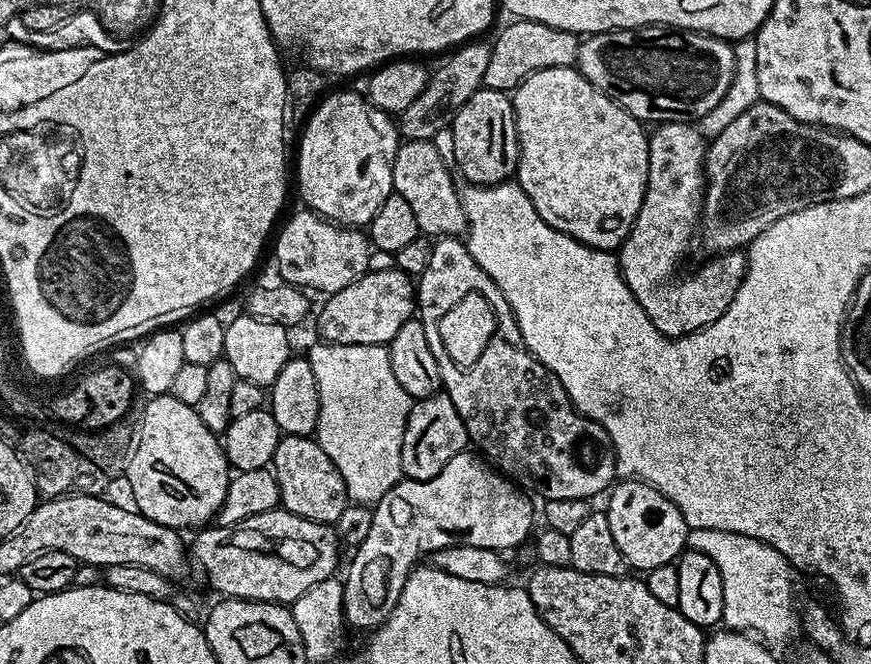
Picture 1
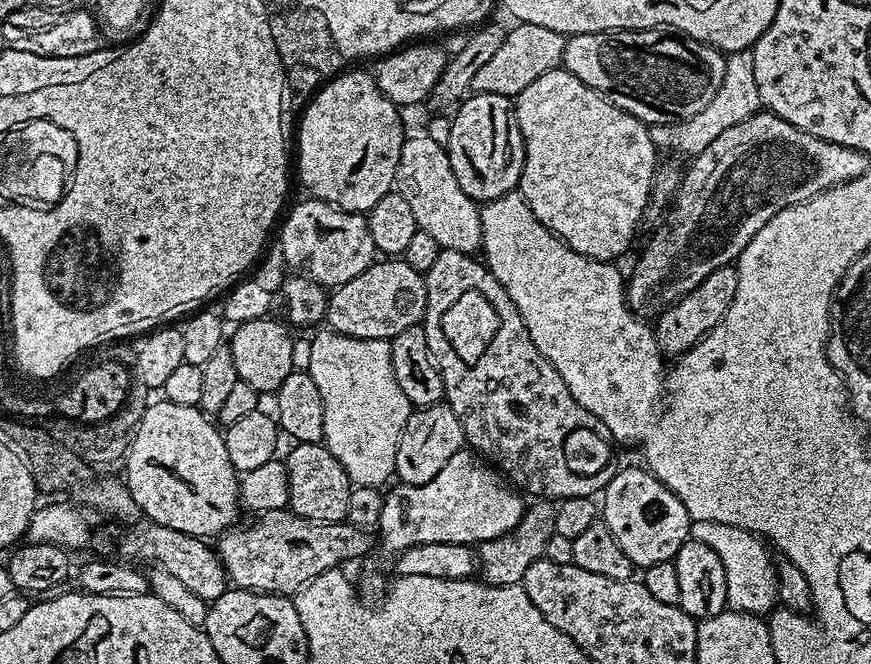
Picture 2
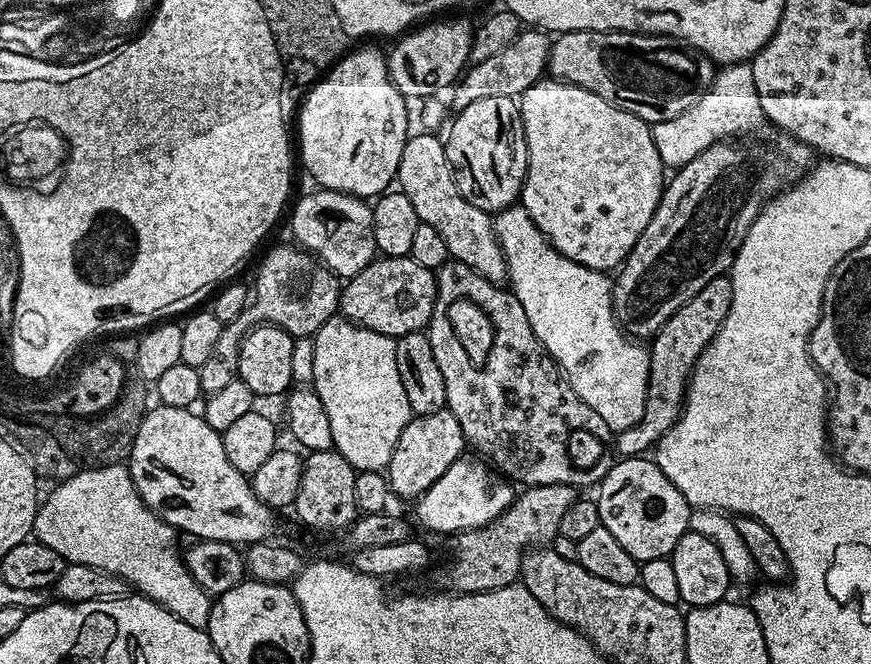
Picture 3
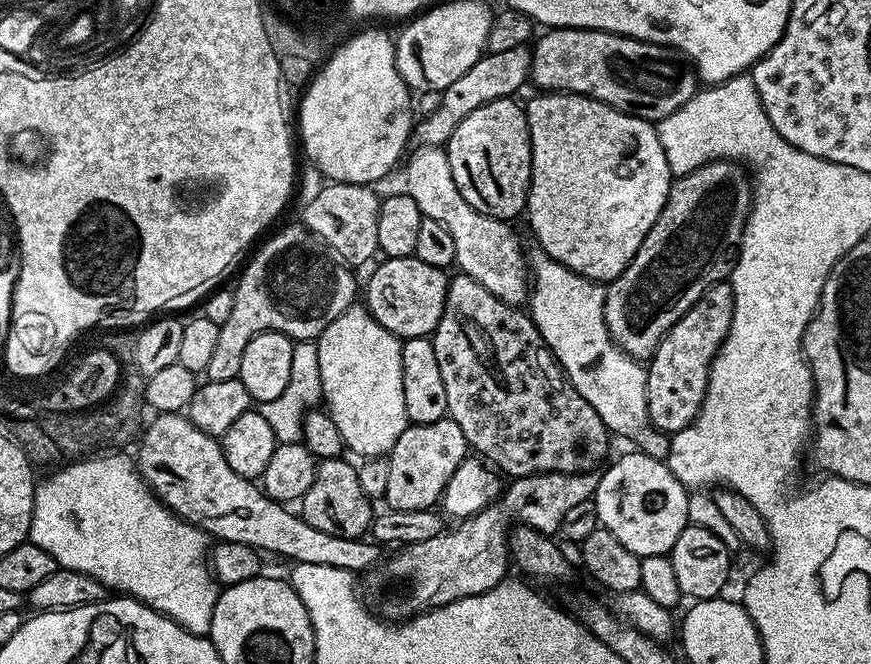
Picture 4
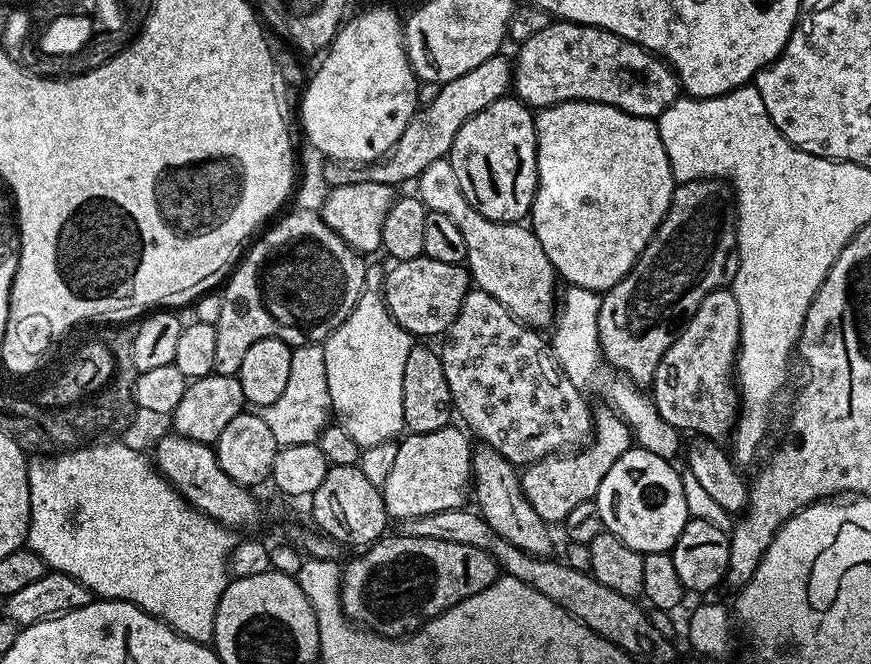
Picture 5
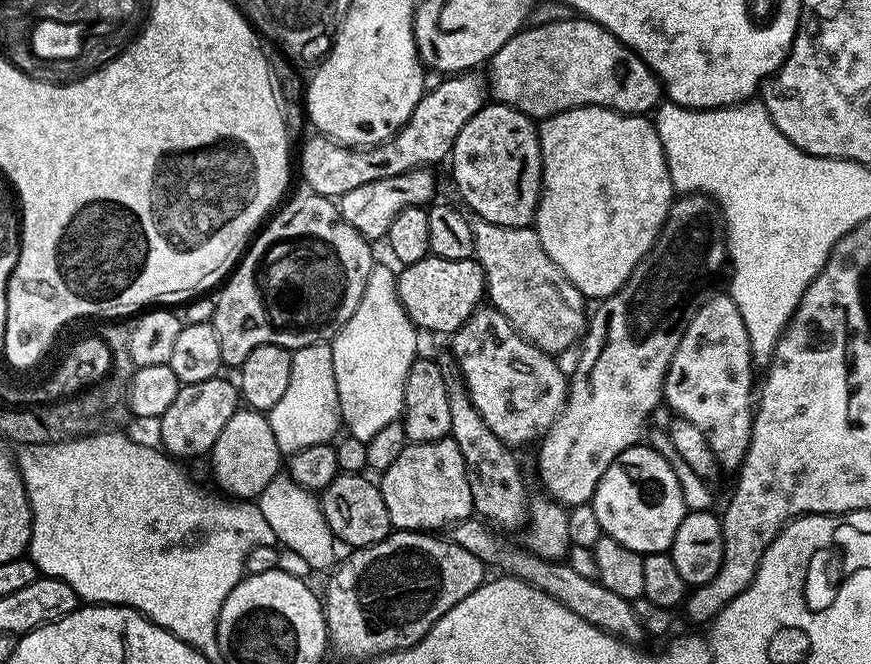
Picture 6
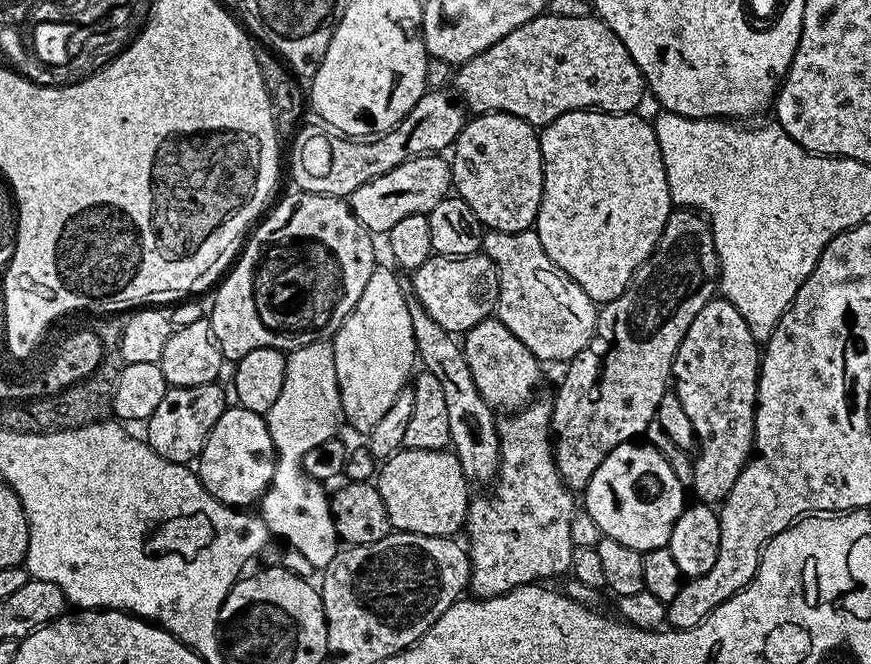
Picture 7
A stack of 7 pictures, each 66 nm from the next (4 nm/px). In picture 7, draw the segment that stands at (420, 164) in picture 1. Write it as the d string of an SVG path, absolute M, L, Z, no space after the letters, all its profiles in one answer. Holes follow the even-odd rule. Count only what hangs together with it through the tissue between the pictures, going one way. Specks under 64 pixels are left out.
M535 230L527 232L493 232L483 233L482 251L489 256L498 270L498 298L495 315L530 350L537 360L561 360L567 362L575 358L588 345L590 338L596 334L596 313L598 305L590 299L574 281L563 272L542 250L542 242Z

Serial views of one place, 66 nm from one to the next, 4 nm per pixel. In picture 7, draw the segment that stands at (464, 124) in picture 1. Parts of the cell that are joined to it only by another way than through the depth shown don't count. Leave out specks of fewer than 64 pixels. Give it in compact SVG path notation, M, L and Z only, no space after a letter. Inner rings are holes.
M505 112L476 114L465 123L450 152L455 195L464 199L485 229L493 232L527 232L536 223L544 189L544 159L537 129Z

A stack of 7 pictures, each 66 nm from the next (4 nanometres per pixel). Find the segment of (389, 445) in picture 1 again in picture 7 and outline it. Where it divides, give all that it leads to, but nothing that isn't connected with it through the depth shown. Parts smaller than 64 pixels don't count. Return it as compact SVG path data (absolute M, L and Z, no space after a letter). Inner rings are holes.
M378 266L374 274L370 274L370 282L366 282L362 298L358 298L354 310L350 310L346 322L342 322L330 340L343 419L347 423L349 420L360 434L367 434L385 416L386 410L394 406L394 398L398 398L400 391L409 383L418 364L410 310L406 310L406 288L404 292L399 278L395 276L397 273L388 268Z

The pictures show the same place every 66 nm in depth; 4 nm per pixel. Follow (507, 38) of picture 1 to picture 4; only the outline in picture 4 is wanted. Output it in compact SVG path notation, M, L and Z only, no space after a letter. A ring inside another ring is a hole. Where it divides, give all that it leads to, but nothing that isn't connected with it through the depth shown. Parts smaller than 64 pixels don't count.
M514 46L514 50L488 52L462 78L450 82L445 92L439 93L430 115L423 117L415 125L414 140L425 148L438 148L447 145L449 138L458 130L458 122L478 110L478 106L489 104L495 100L507 100L515 97L516 91L525 83L529 83L532 75L532 50L528 46Z

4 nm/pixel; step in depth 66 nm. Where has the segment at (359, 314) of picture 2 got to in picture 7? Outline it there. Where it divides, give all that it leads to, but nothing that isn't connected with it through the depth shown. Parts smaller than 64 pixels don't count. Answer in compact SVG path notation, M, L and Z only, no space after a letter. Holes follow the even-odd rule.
M483 251L471 256L440 256L430 257L422 266L411 273L411 291L422 302L426 314L442 326L442 330L453 334L470 331L478 322L489 319L496 311L498 298L498 270L489 256Z

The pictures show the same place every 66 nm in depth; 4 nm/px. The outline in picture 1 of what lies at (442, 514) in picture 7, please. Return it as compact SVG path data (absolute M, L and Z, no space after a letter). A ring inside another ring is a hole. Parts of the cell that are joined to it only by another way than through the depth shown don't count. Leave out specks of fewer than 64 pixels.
M443 394L417 400L409 407L408 425L402 438L402 473L409 480L434 478L454 458L469 447L468 431L454 410L454 402Z

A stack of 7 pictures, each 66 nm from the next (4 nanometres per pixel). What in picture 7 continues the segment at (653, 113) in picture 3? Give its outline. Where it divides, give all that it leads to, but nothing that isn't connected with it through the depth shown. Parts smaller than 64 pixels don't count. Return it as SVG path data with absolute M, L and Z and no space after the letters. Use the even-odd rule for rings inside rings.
M595 15L586 18L535 16L530 22L518 26L518 30L510 30L510 34L494 42L494 46L482 50L482 54L459 65L455 72L456 88L461 92L462 103L469 113L505 112L533 126L554 122L567 112L599 110L632 114L646 97L644 75L638 62L630 58L630 50L626 50L618 34Z

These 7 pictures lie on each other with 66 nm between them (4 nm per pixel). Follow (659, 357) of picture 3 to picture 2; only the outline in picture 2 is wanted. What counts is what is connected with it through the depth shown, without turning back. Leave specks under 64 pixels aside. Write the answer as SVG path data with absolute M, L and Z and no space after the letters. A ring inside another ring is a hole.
M729 266L714 270L710 278L706 278L690 294L681 296L675 304L671 304L664 312L655 317L654 331L660 351L668 358L679 358L689 352L695 344L708 332L722 322L726 310L730 310L730 302L734 302L734 290L738 290L738 278L735 267Z

